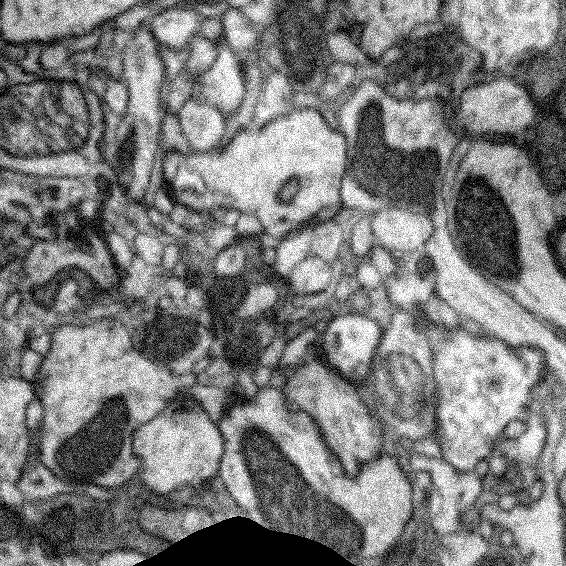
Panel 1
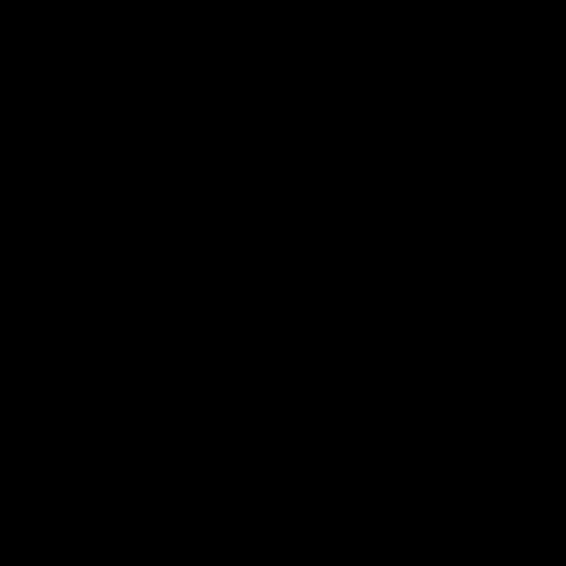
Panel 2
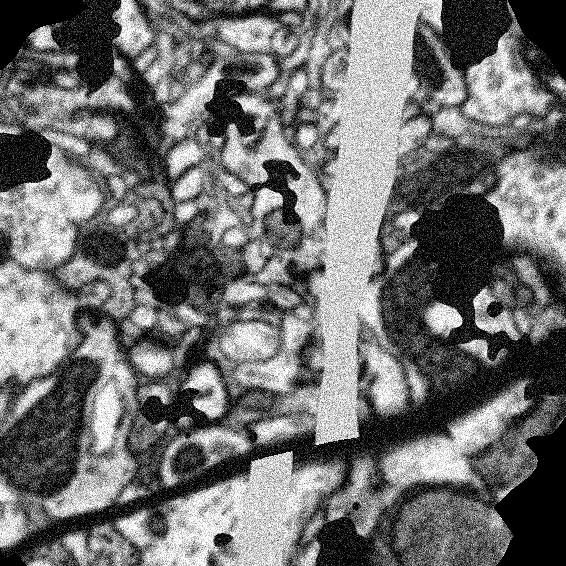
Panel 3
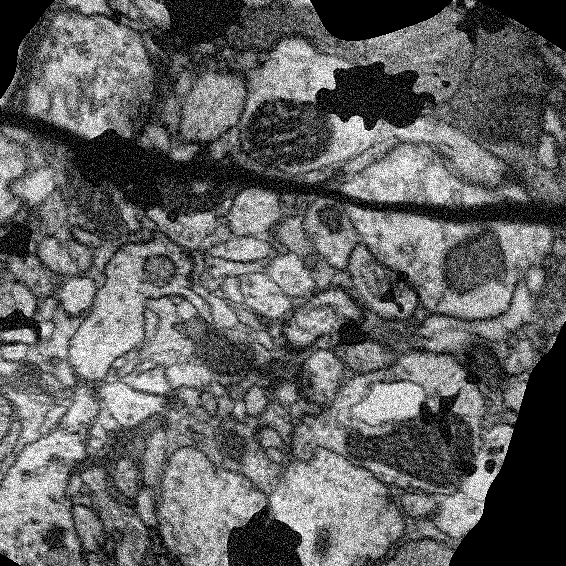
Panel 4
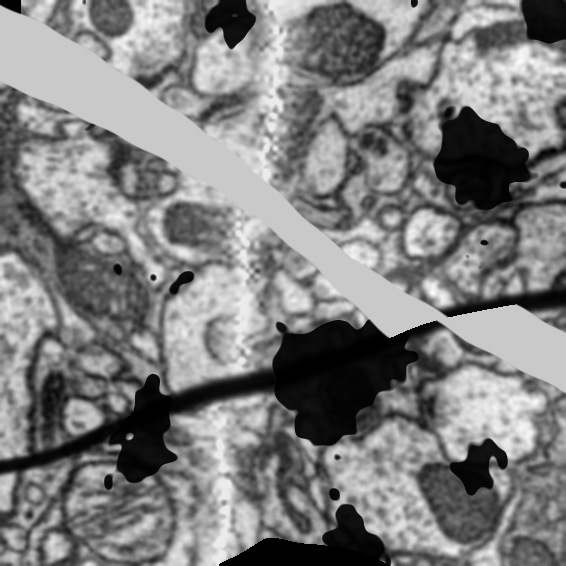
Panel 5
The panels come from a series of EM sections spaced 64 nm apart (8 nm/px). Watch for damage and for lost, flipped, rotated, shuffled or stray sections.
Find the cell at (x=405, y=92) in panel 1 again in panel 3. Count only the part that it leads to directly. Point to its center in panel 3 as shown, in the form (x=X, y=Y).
(x=504, y=294)

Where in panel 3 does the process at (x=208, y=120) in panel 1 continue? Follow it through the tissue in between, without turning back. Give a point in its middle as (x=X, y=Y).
(x=298, y=83)

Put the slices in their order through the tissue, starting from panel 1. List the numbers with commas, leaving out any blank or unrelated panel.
1, 5, 3, 4

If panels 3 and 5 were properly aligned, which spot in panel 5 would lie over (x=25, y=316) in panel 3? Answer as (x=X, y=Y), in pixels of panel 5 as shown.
(x=480, y=415)

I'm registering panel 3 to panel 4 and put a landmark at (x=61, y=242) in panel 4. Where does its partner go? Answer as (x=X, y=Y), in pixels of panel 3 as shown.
(x=412, y=146)

